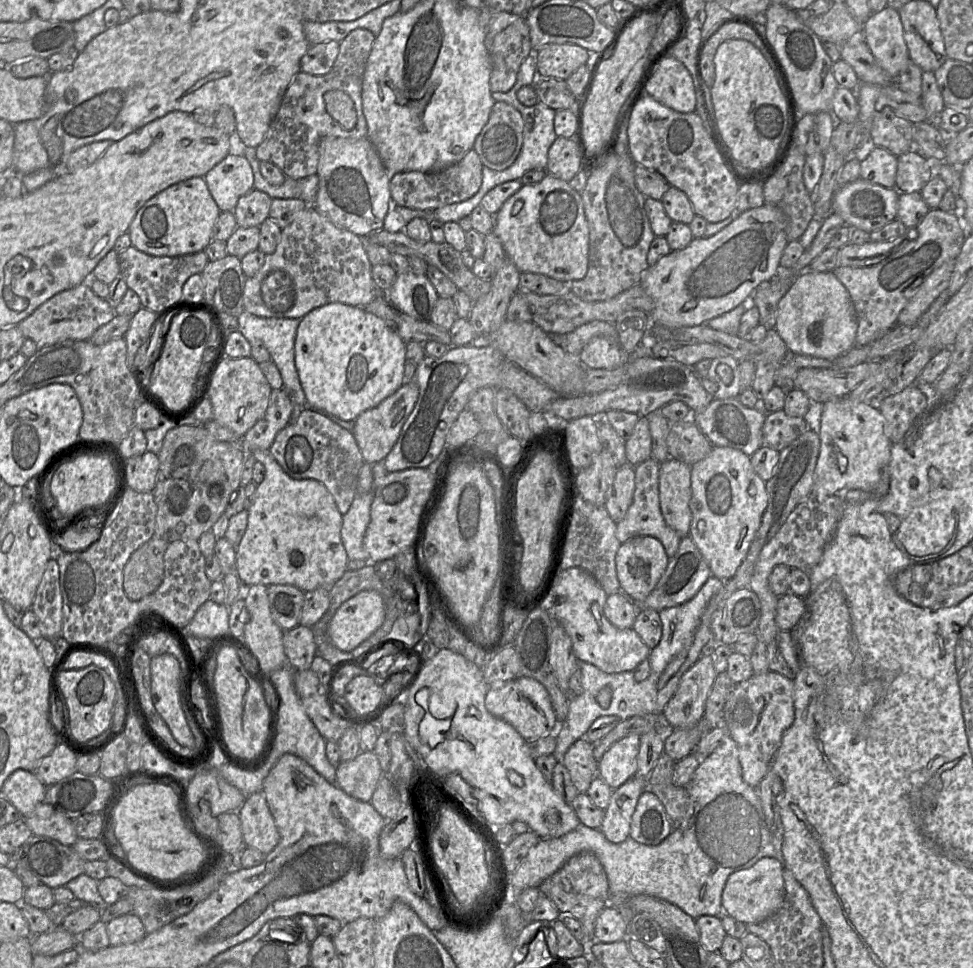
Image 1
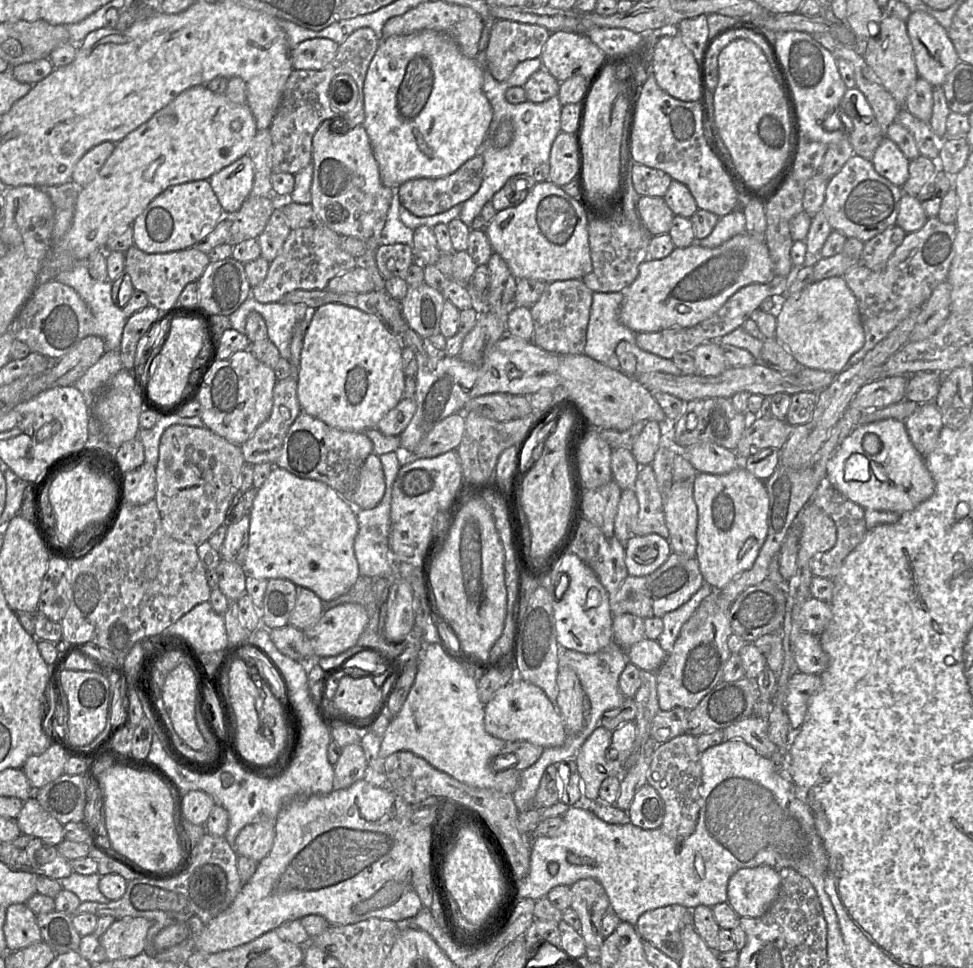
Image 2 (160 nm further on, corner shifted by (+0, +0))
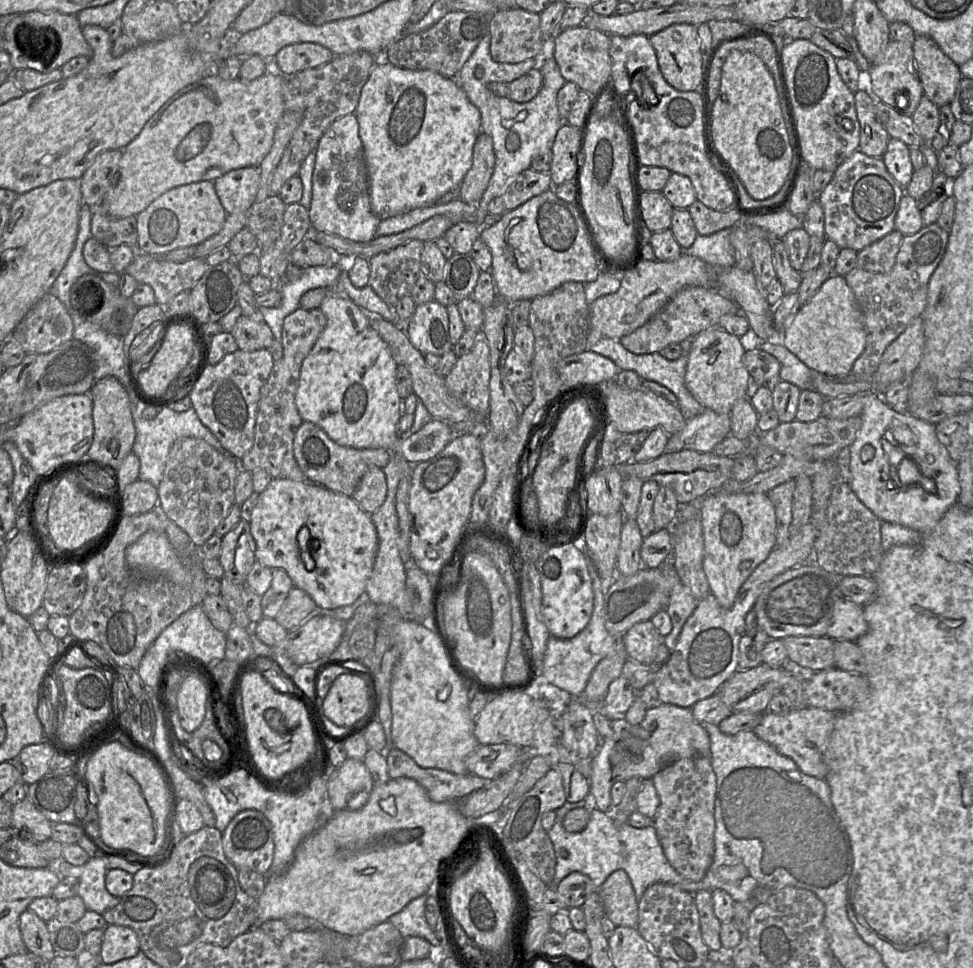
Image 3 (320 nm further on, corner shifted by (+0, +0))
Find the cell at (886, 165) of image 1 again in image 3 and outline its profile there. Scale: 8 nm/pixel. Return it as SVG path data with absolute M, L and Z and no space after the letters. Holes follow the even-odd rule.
M890 138L887 146L887 150L885 154L882 157L883 163L885 164L888 172L891 174L891 176L894 178L894 180L897 182L897 184L901 188L905 188L905 194L906 194L906 188L910 184L912 180L912 176L914 173L914 168L911 162L910 158L910 148L907 146L904 142L898 139Z

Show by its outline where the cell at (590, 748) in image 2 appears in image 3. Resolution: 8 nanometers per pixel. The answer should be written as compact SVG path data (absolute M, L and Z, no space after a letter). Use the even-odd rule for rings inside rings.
M658 703L647 709L640 724L631 725L625 719L612 720L611 728L611 736L602 738L597 752L591 758L590 795L594 799L596 808L602 812L610 812L610 792L616 782L625 782L633 777L652 779L656 773L677 760L699 756L709 759L711 757L709 734L704 725L695 720L691 708Z

